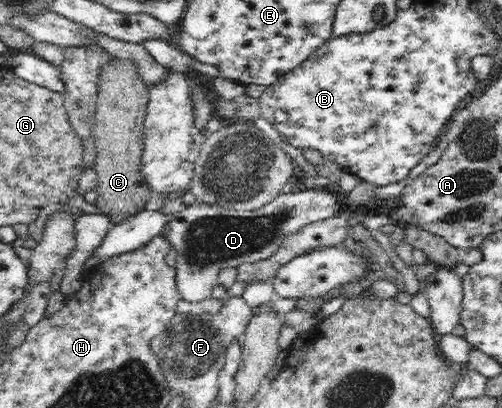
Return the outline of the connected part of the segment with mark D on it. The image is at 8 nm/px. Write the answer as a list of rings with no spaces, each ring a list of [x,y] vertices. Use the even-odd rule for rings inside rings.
[[[298,186],[295,191],[279,194],[271,203],[262,207],[261,211],[254,214],[239,212],[233,208],[219,207],[215,204],[191,204],[184,210],[176,213],[169,221],[170,232],[167,235],[171,245],[177,251],[176,282],[183,299],[196,303],[209,297],[211,287],[217,281],[217,271],[221,267],[236,266],[241,263],[255,262],[268,259],[283,245],[288,235],[296,234],[306,225],[314,221],[324,220],[339,215],[343,205],[337,195],[324,188],[307,188]]]

